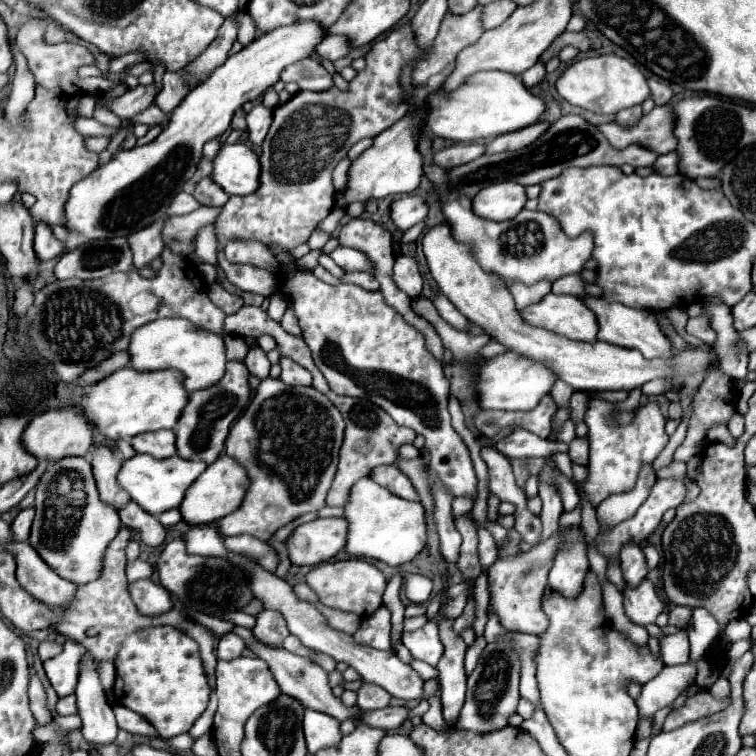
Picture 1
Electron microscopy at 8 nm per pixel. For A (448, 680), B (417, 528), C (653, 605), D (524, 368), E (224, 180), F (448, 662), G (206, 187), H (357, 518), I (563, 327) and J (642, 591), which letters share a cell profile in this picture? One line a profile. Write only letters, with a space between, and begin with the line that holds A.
A F
B H
C J
D
E
G
I

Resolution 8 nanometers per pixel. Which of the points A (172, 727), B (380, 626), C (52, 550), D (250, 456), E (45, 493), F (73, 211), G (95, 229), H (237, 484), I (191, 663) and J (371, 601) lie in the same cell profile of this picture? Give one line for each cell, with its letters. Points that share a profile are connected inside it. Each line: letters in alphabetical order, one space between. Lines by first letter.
A I
B
C E
D
F G
H
J

